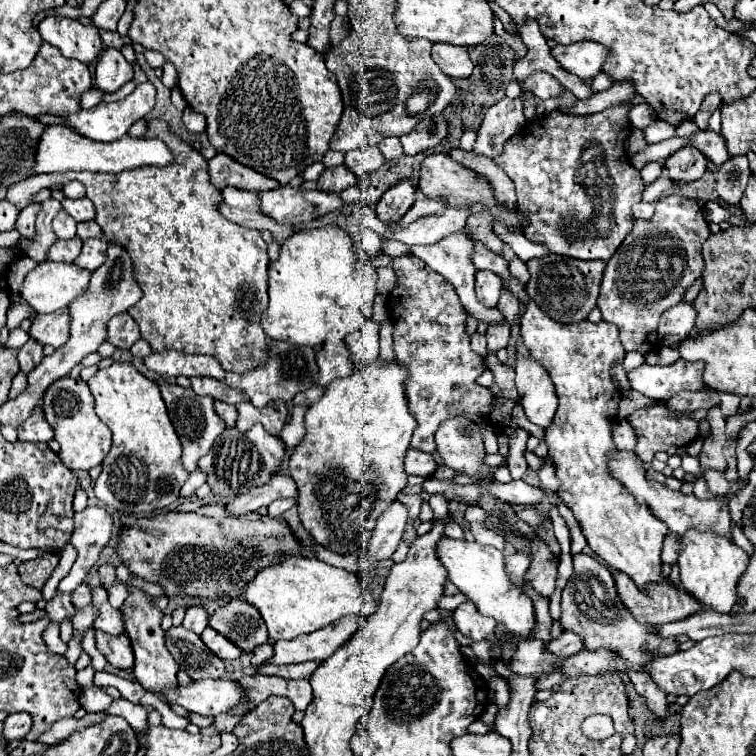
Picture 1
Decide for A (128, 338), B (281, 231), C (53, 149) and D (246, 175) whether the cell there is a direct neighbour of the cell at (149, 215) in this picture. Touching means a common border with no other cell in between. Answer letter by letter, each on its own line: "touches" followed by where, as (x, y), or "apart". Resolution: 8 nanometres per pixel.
A: touches (136, 323)
B: touches (231, 220)
C: touches (148, 165)
D: touches (210, 177)

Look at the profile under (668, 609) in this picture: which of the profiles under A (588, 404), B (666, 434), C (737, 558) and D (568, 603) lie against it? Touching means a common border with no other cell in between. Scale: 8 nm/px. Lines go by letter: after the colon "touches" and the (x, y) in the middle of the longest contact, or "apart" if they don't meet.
A: touches (635, 582)
B: apart
C: touches (691, 596)
D: touches (626, 605)

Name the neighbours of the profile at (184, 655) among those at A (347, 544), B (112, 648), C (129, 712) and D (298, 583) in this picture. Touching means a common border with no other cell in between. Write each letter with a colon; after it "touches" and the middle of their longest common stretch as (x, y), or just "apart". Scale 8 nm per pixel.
A: apart
B: apart
C: apart
D: apart

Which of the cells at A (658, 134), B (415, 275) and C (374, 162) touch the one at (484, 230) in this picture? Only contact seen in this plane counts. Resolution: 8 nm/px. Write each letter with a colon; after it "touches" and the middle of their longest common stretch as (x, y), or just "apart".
A: apart
B: apart
C: apart

